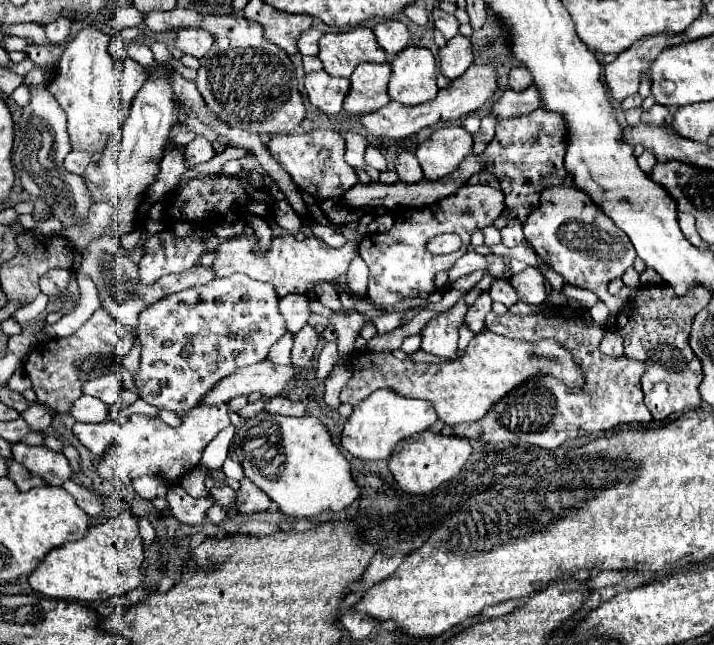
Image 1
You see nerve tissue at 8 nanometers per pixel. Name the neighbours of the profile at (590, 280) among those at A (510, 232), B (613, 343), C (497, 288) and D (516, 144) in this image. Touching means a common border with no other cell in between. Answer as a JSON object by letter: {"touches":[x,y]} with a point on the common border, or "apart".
{"A":{"touches":[523,232]},"B":"apart","C":"apart","D":{"touches":[539,199]}}

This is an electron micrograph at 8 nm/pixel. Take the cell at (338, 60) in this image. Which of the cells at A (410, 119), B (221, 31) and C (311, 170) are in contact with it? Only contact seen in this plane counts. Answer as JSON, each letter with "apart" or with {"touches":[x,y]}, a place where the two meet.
{"A":"apart","B":"apart","C":"apart"}

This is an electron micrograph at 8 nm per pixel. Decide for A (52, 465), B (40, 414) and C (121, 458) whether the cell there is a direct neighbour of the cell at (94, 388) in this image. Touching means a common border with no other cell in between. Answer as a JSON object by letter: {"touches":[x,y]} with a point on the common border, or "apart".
{"A":"apart","B":"apart","C":"apart"}

